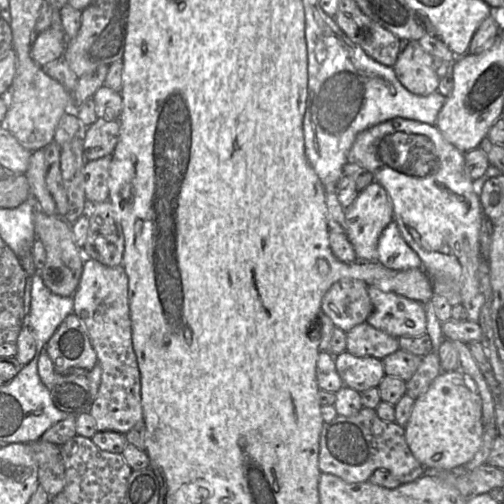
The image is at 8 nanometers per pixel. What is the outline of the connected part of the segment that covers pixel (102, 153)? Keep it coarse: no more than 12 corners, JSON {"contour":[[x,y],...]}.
{"contour":[[98,118],[85,128],[86,161],[111,155],[119,120]]}

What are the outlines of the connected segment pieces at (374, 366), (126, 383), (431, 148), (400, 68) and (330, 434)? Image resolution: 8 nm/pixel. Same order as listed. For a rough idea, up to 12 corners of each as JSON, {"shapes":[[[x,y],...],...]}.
{"shapes":[[[335,356],[344,386],[359,393],[386,375],[381,359]],[[85,258],[73,314],[101,366],[97,431],[143,420],[122,265]],[[435,124],[360,132],[370,171],[429,276],[456,282],[467,320],[482,207],[465,154]],[[410,41],[392,67],[411,93],[437,91],[433,56]],[[362,407],[323,421],[319,469],[347,483],[377,469],[424,475],[403,427]]]}

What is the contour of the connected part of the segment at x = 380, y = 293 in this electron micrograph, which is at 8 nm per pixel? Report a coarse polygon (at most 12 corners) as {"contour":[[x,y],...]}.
{"contour":[[368,286],[366,321],[396,338],[426,334],[423,303]]}

